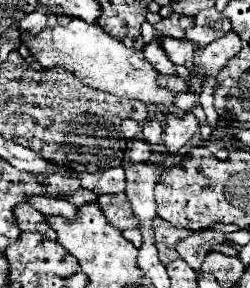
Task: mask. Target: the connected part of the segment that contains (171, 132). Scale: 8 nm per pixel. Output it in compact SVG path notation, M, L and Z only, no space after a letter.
M192 113L186 115L186 119L172 119L168 115L166 127L164 127L164 137L162 137L162 145L164 145L162 151L170 153L170 155L180 155L182 147L190 141L190 137L196 131L198 131L198 121Z

